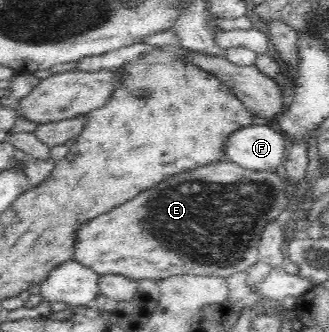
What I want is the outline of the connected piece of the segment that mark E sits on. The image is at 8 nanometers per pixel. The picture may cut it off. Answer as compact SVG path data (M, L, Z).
M210 162L206 166L174 174L150 190L140 192L130 202L124 202L122 206L82 224L74 234L72 259L101 277L118 275L135 281L161 281L178 274L198 274L230 278L258 262L258 243L263 226L277 218L289 204L290 194L284 178L276 173L250 171L230 162Z

